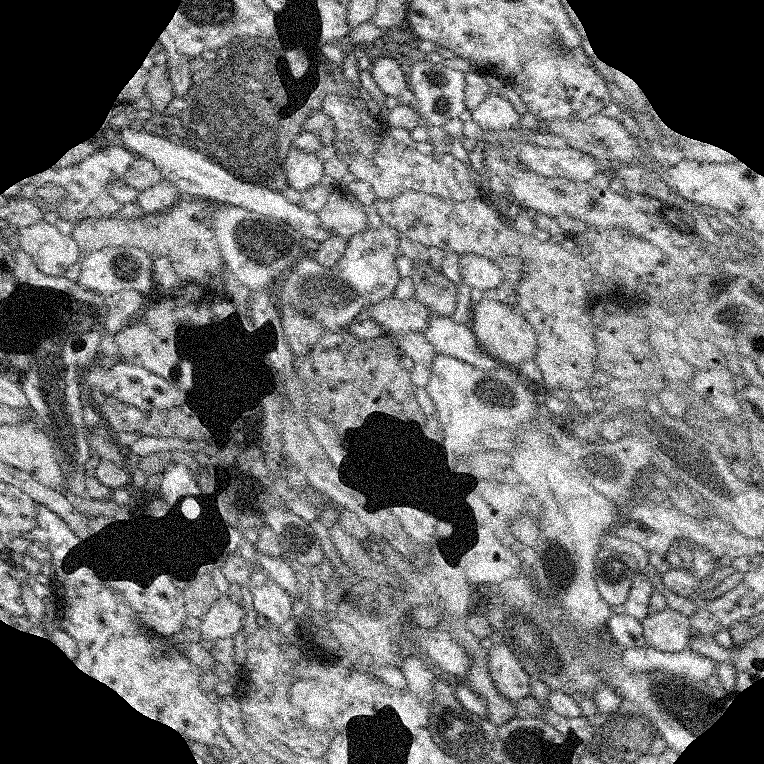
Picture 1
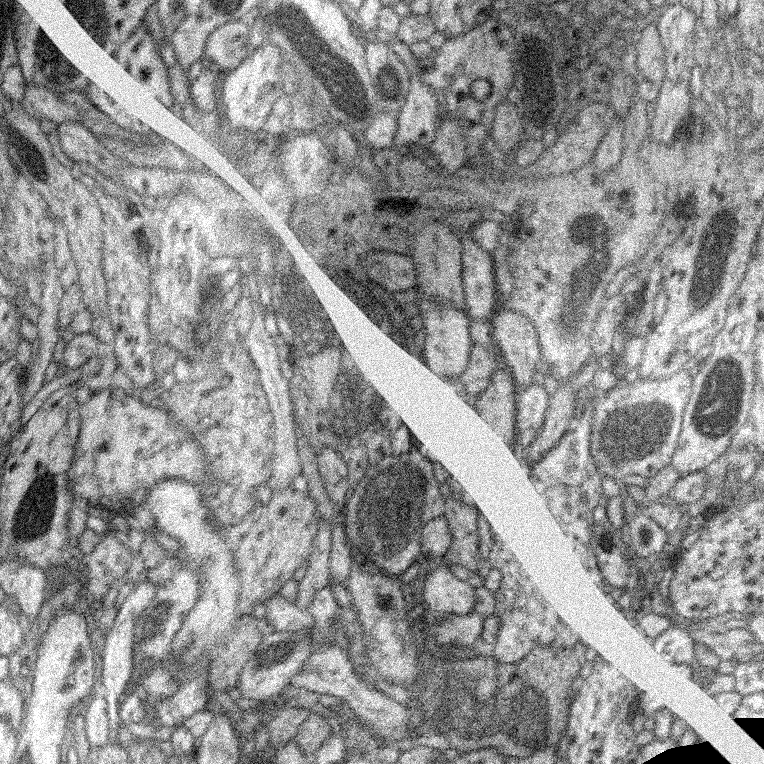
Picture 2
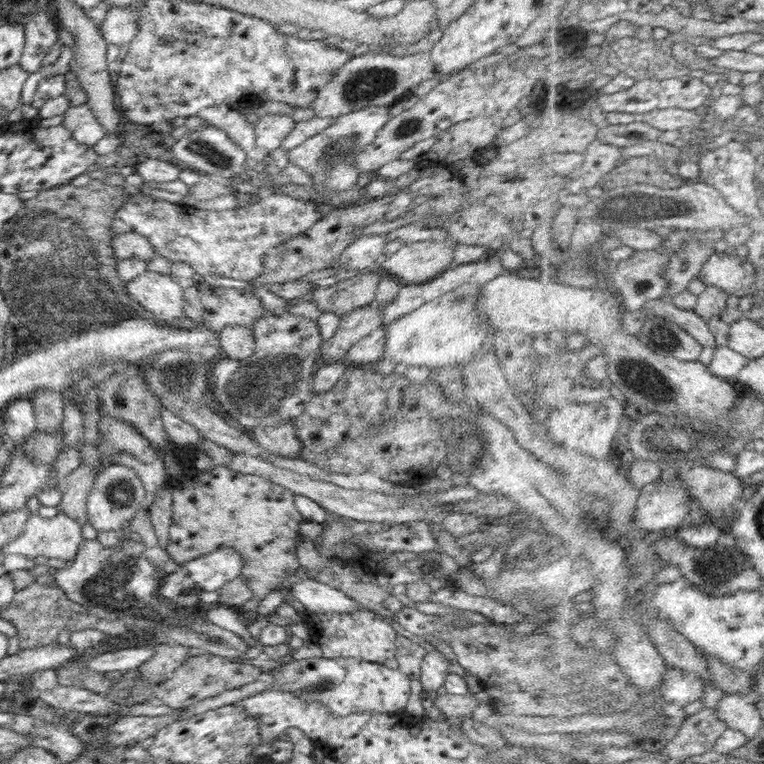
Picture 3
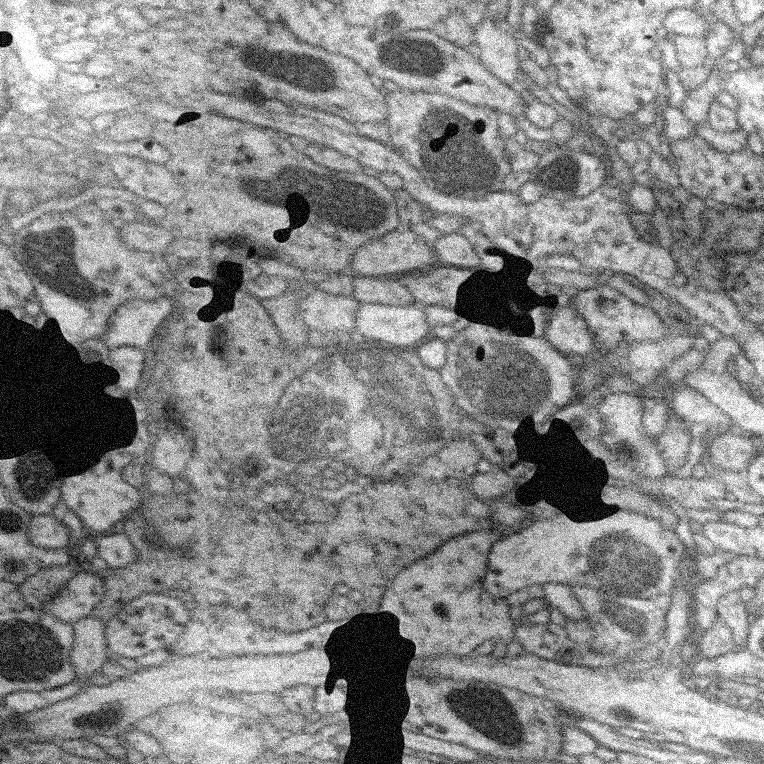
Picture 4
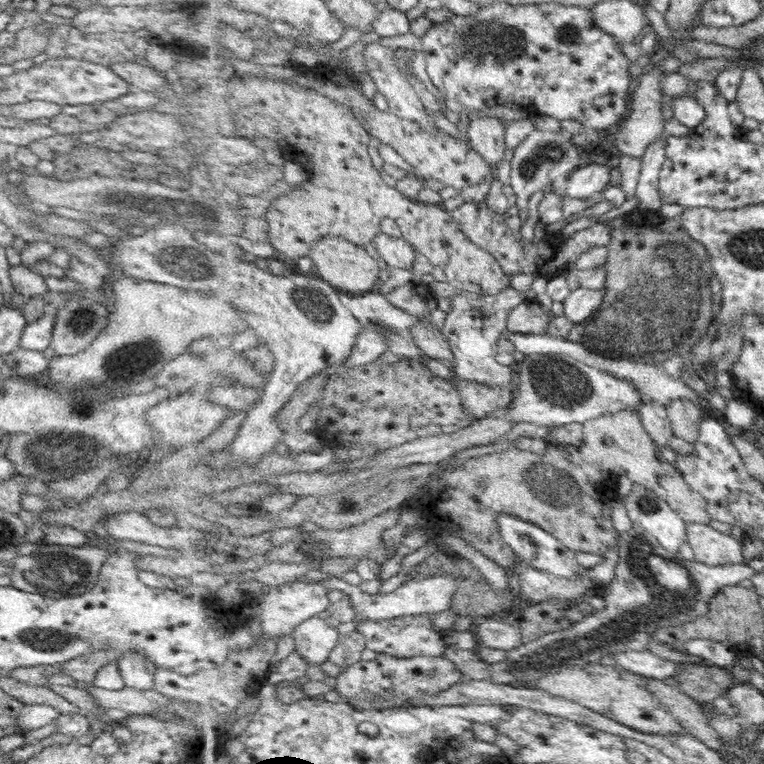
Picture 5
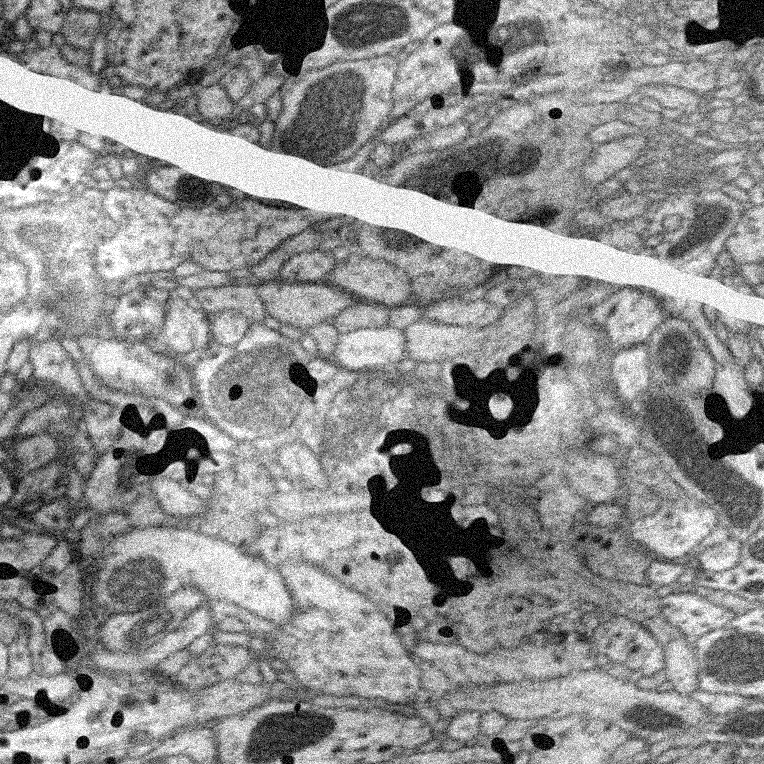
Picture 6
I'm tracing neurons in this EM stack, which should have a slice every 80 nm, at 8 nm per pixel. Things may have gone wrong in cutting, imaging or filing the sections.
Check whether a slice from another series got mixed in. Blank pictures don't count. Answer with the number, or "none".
none

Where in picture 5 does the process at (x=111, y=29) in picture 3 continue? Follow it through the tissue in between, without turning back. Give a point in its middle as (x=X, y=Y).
(x=624, y=20)

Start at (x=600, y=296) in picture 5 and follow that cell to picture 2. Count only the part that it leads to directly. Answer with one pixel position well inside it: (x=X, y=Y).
(x=445, y=594)

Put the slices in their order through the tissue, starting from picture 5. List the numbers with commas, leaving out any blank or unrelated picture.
5, 1, 3, 2, 6, 4

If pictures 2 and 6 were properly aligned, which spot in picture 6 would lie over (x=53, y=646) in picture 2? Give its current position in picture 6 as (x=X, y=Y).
(x=140, y=728)

